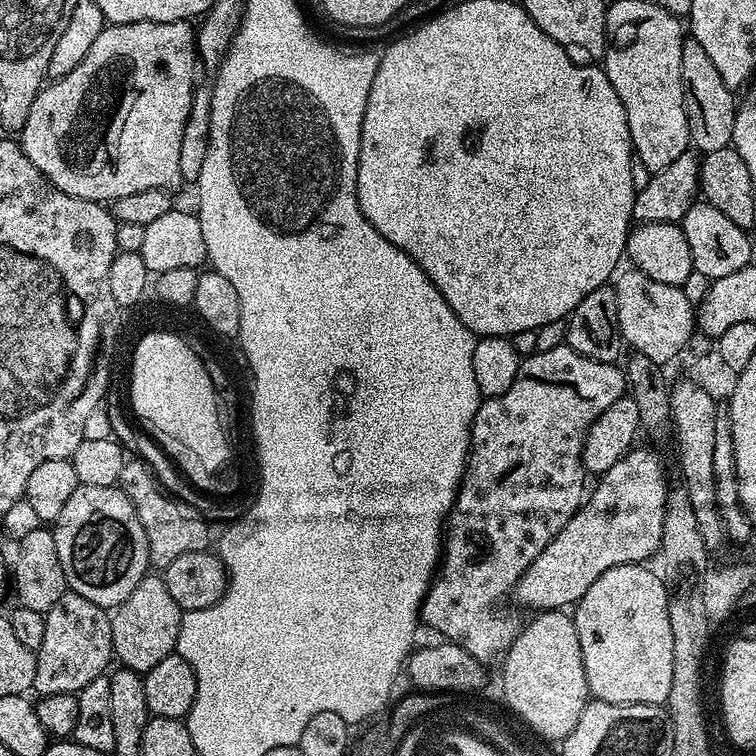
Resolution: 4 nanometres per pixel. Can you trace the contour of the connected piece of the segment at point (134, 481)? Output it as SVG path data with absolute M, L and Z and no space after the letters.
M125 459L118 487L128 495L138 514L138 522L142 522L142 530L148 543L148 559L153 569L162 570L181 554L203 552L209 547L205 513L165 491L157 480L156 473L143 460Z

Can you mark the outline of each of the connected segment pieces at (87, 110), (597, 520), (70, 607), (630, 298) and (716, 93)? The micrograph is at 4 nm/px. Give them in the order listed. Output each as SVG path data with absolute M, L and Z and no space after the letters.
M187 20L174 22L134 22L133 24L108 24L98 38L94 38L94 46L86 50L86 58L70 70L70 74L53 79L41 88L38 98L34 98L34 106L30 106L30 114L26 117L26 126L18 133L18 143L24 149L26 158L42 170L42 174L54 187L66 195L83 200L111 202L126 194L138 194L142 190L176 190L182 184L178 158L182 154L182 130L186 130L186 118L190 114L192 94L198 87L196 81L196 28Z
M633 447L595 481L596 489L589 494L588 501L573 511L564 521L562 530L554 534L546 550L542 550L542 554L530 562L526 574L516 583L514 600L528 608L536 608L532 610L568 610L580 603L586 590L590 590L590 586L594 586L594 582L598 582L606 570L623 564L644 564L659 553L670 483L664 477L659 454L640 447Z
M69 591L49 612L44 613L46 635L42 646L36 652L36 673L33 689L40 696L50 694L79 694L94 678L109 671L108 663L113 663L112 621L103 608L94 606L90 598Z
M629 267L627 271L621 271L614 280L616 297L618 298L618 326L623 343L627 347L629 344L635 355L650 358L655 364L661 366L667 365L667 360L674 359L683 348L689 347L694 335L693 301L686 298L683 287L666 282L654 282L654 278L646 278L646 274L642 274L633 267Z
M685 39L682 46L682 78L684 79L684 103L688 105L688 138L691 147L697 153L713 152L729 147L734 134L734 118L738 100L735 100L733 89L722 82L714 62L698 42Z

